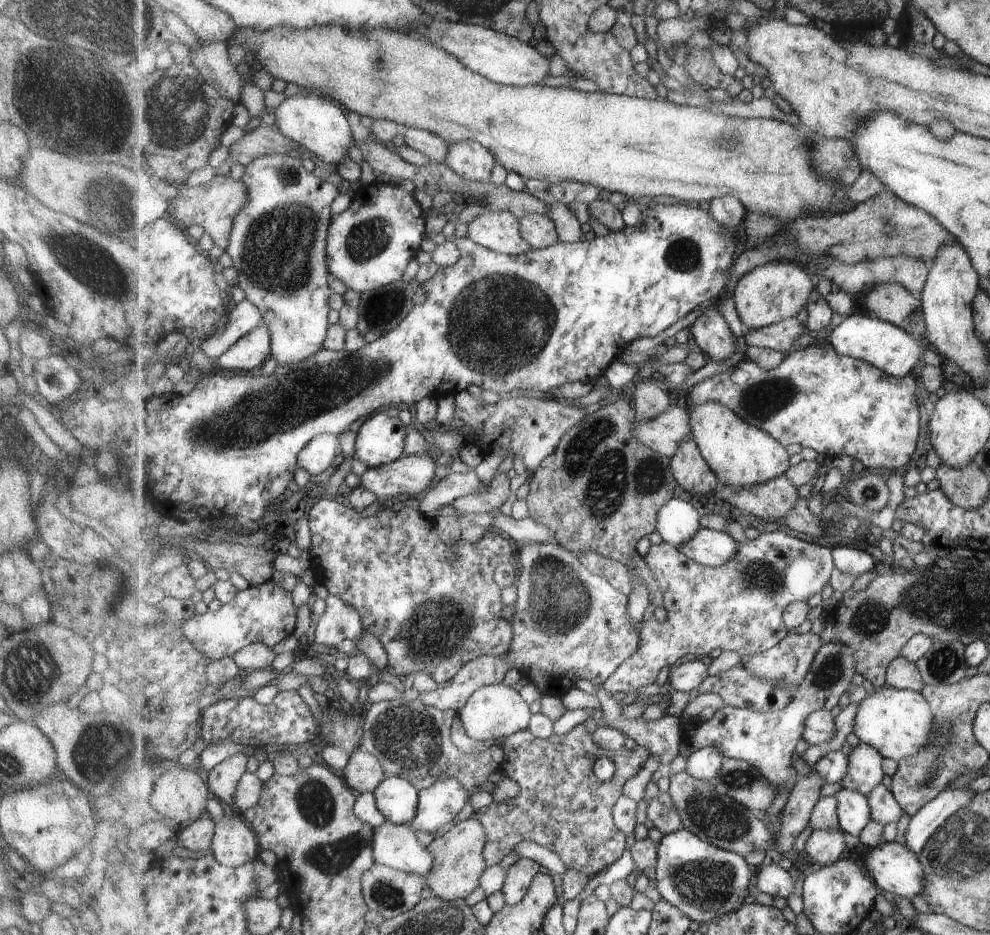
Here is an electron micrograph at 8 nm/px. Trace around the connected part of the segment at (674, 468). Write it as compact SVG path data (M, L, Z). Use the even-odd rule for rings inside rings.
M692 436L679 444L679 451L671 458L670 470L687 492L704 497L718 495L719 478Z

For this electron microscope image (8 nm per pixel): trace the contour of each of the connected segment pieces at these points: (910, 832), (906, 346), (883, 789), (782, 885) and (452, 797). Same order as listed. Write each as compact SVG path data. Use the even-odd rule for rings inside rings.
M965 787L949 788L942 794L939 794L926 807L921 808L915 816L913 816L908 824L905 832L904 844L915 852L916 855L921 854L931 839L931 836L937 832L955 812L959 812L961 808L965 808L967 804L971 804L973 794L969 794Z
M853 313L838 325L827 338L840 356L849 356L866 361L893 377L903 378L913 373L923 361L925 346L920 338L907 333L898 325L878 317Z
M879 784L867 798L871 804L871 818L875 823L887 826L890 822L899 822L905 816L901 804L885 784Z
M771 858L768 863L761 867L755 877L755 882L759 892L766 893L774 898L787 899L795 890L796 879L793 879L793 876L787 870L783 870L775 862L775 858Z
M436 780L427 789L420 790L417 816L409 825L414 830L437 834L443 826L461 818L467 798L467 790L457 780Z

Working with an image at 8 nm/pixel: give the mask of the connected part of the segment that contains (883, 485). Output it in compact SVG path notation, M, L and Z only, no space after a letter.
M872 471L856 478L848 487L849 499L854 504L867 507L871 512L881 512L891 501L891 490L887 475L883 471Z

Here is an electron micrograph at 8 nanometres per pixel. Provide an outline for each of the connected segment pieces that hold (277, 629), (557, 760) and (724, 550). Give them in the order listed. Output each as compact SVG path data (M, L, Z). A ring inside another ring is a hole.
M272 580L263 584L253 584L239 591L232 602L223 605L218 611L196 614L181 624L183 634L197 648L198 652L211 660L233 657L249 644L262 643L275 647L291 634L295 634L299 608L295 605L293 592L284 590Z
M460 715L455 718L453 724L453 742L465 753L476 753L482 747L499 744L507 754L507 760L505 760L501 772L520 786L520 793L516 797L506 801L493 802L493 804L481 808L474 815L487 828L488 838L485 854L488 866L499 864L507 854L514 851L519 842L525 840L534 841L541 847L546 847L556 853L568 869L589 874L591 877L599 874L623 856L625 848L627 849L627 836L615 825L614 809L617 802L624 796L624 787L629 782L629 778L635 776L643 768L643 764L649 760L649 756L652 756L649 748L630 743L617 751L602 749L595 744L593 736L585 730L585 724L573 728L571 732L565 735L554 735L549 739L539 739L534 733L526 729L512 736L487 741L484 746L481 746L479 742L466 734ZM601 756L613 760L617 766L615 776L607 782L602 782L597 778L594 770L595 762Z
M701 528L679 550L684 556L698 561L699 564L721 567L727 565L727 562L737 554L739 545L740 543L733 540L727 532Z

